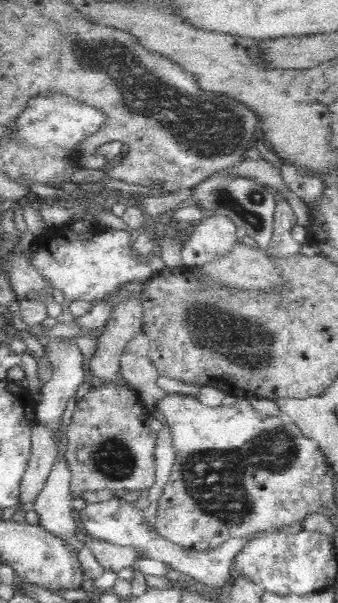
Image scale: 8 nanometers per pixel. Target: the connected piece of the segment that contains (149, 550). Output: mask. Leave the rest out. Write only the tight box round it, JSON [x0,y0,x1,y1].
[79,498,248,587]

